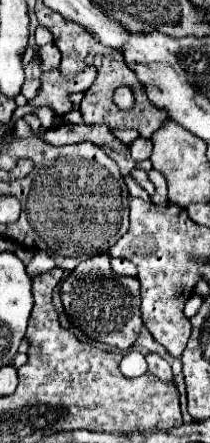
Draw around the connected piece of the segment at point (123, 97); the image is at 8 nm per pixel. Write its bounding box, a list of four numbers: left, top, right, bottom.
[113,85,135,109]

